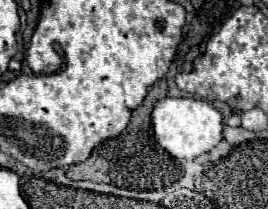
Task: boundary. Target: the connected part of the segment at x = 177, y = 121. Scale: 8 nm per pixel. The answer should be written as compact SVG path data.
M162 98L150 112L156 144L174 160L194 160L222 140L222 114L200 98Z

